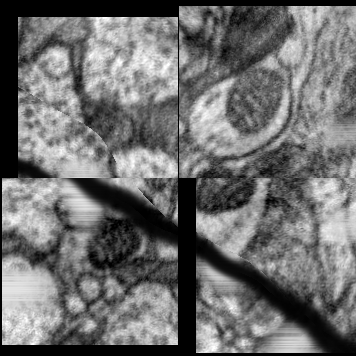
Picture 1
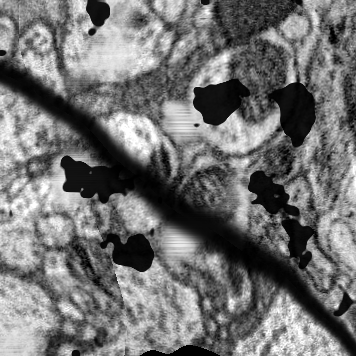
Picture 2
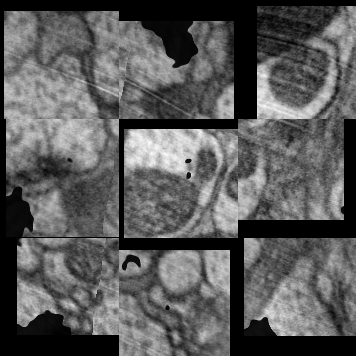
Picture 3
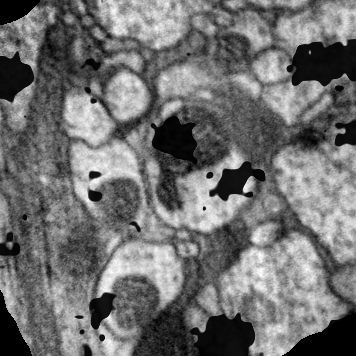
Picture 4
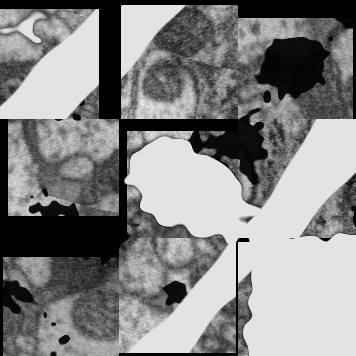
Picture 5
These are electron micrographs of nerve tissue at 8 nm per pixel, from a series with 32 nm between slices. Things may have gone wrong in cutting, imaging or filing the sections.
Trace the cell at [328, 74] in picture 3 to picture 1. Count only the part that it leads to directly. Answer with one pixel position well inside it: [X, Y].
[239, 116]

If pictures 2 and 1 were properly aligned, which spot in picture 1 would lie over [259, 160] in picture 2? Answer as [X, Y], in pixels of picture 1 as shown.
[256, 160]

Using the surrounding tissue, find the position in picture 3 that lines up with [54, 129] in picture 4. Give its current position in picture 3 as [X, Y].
[274, 243]

